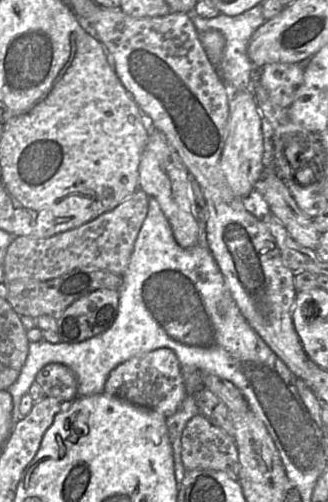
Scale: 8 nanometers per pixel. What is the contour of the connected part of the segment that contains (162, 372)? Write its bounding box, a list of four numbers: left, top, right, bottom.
[103,348,186,418]

